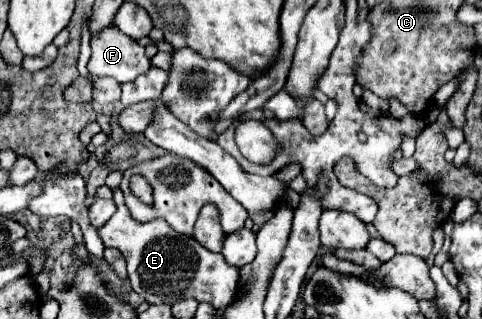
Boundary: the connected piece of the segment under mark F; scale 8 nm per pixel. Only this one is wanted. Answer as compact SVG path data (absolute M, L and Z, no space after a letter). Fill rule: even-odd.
M116 26L100 30L92 38L90 46L92 56L88 62L88 72L94 78L110 76L124 84L136 80L152 68L150 60L144 56L144 46L124 36Z

